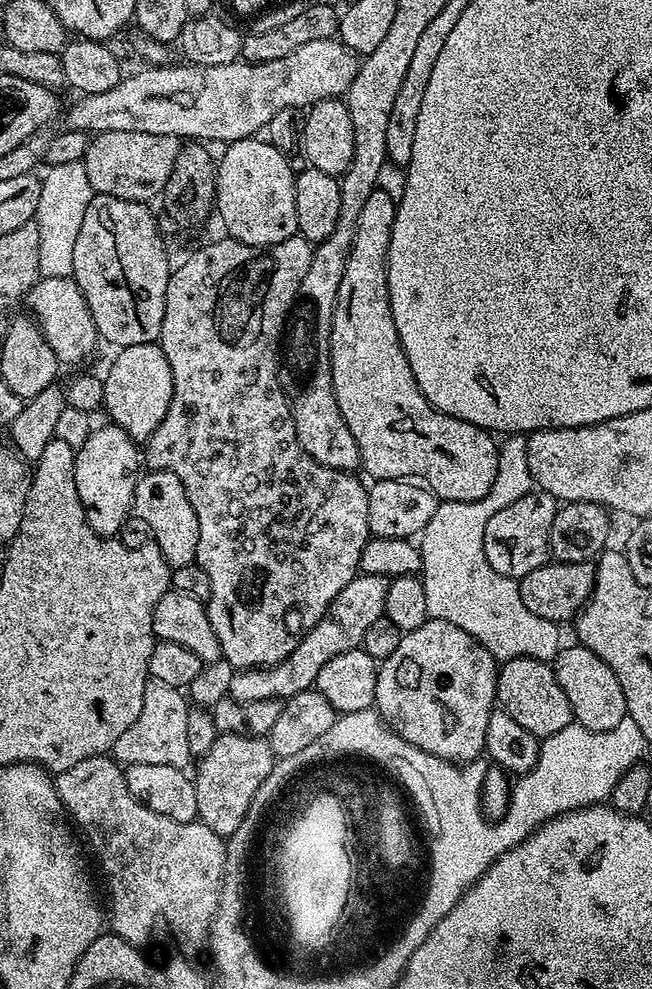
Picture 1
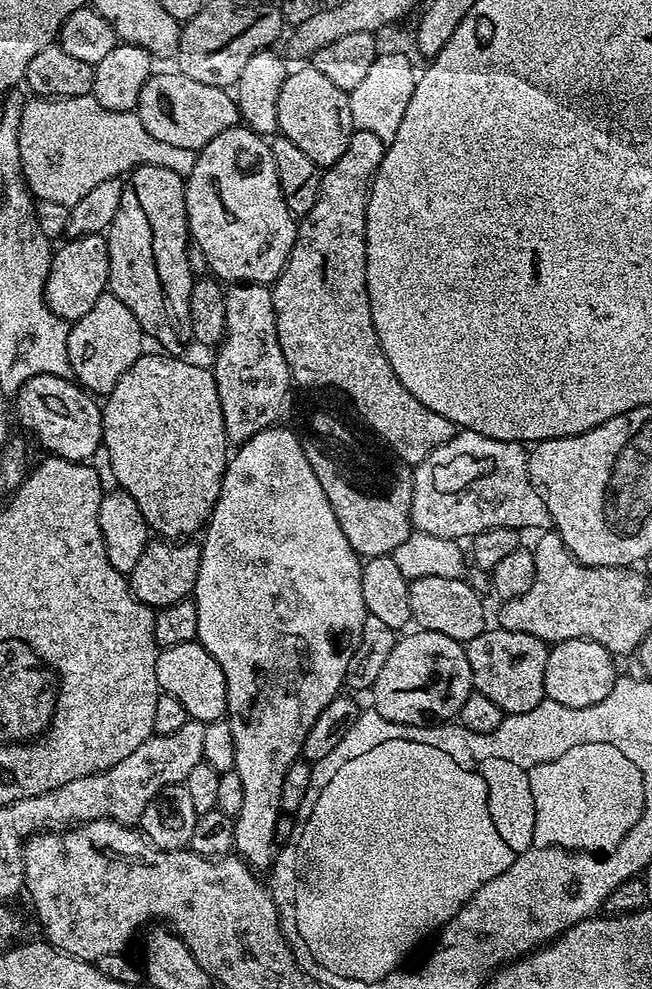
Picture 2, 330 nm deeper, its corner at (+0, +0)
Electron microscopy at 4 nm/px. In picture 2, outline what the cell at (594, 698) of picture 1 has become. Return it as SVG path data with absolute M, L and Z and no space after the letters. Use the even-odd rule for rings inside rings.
M574 638L553 644L549 647L546 658L545 697L567 708L594 706L602 702L602 698L606 698L610 690L614 690L618 675L615 662L617 663L613 653L608 652L606 646L598 646L598 642Z

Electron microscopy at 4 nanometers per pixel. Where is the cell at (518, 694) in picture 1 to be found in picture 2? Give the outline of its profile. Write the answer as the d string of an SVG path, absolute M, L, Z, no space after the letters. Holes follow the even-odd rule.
M493 626L478 634L478 638L467 641L466 647L473 689L486 694L486 698L490 698L490 702L505 714L526 714L526 710L534 710L534 706L546 698L544 683L549 645L545 641L530 634Z

